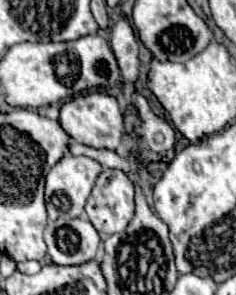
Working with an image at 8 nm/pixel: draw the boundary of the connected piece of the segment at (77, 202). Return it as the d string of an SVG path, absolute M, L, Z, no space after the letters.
M62 157L46 175L46 209L50 219L58 217L80 217L84 213L84 203L96 183L96 177L102 173L102 165L90 157Z

